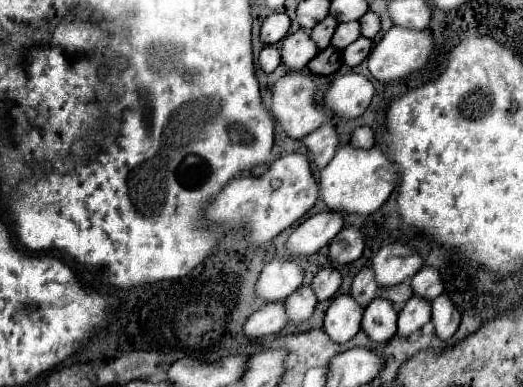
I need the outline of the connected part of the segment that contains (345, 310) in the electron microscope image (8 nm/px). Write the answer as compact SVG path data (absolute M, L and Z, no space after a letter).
M338 294L326 310L324 330L334 342L348 342L360 330L362 314L364 306L358 306L350 294Z

